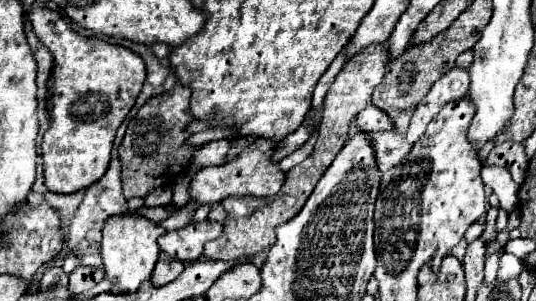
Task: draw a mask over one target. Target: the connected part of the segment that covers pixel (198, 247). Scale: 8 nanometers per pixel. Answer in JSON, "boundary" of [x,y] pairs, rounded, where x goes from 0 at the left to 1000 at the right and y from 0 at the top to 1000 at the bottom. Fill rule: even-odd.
{"boundary":[[[377,734],[377,741],[351,741],[343,761],[336,767],[313,767],[295,794],[299,827],[340,867],[343,880],[354,880],[362,867],[369,867],[369,854],[377,847],[377,821],[384,801],[403,794],[407,781],[414,781],[418,754],[403,734]]]}

